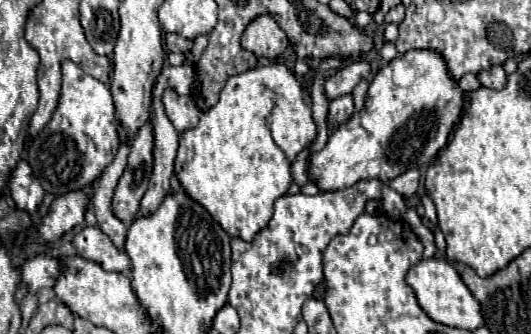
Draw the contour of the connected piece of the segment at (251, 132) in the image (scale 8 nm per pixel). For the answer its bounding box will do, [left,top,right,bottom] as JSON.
[174,63,316,241]

